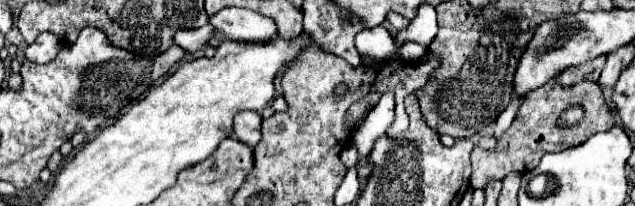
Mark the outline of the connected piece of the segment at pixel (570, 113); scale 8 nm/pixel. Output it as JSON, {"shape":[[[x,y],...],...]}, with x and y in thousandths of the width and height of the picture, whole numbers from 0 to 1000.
{"shape":[[[896,510],[890,539],[887,539],[887,558],[880,568],[880,587],[877,587],[877,617],[902,617],[902,607],[909,607],[915,578],[921,568],[921,529],[912,510]]]}

